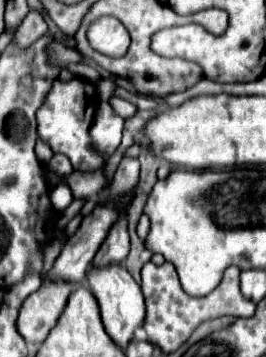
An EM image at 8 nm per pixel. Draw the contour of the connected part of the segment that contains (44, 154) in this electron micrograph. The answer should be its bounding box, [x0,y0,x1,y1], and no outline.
[35,139,52,165]

